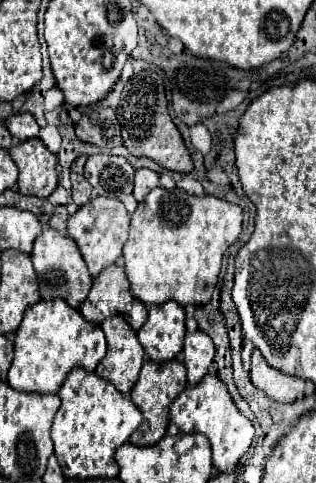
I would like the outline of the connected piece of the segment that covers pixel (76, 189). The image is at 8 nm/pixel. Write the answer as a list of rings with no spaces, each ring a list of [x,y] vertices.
[[[72,173],[72,199],[76,205],[84,205],[90,201],[92,197],[92,187],[90,183],[86,181],[84,175],[78,175],[78,173]]]

